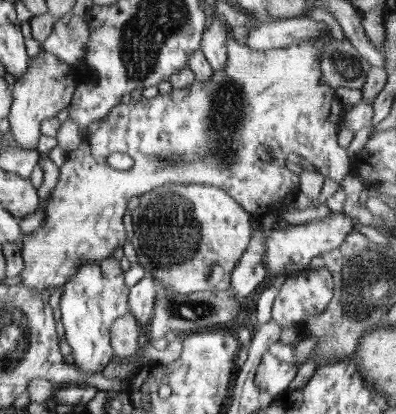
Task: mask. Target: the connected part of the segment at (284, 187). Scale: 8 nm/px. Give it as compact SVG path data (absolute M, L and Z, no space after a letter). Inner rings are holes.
M323 22L323 29L319 33L319 37L307 39L305 43L299 45L291 45L291 47L269 49L265 51L251 50L247 46L240 46L231 36L227 38L227 63L225 69L213 72L207 81L196 81L191 87L183 89L173 89L169 94L159 94L151 100L142 98L139 102L131 101L129 103L120 103L108 112L98 123L92 125L92 134L88 134L81 141L75 150L67 152L63 166L59 167L59 178L57 184L51 192L50 199L45 204L45 224L39 227L31 234L23 234L22 241L22 257L24 262L23 270L20 272L21 283L27 288L41 291L49 286L61 287L75 273L83 263L91 261L100 261L114 254L116 248L122 247L126 241L126 230L124 229L124 214L127 212L127 203L133 196L142 197L146 192L153 189L176 185L176 184L206 184L217 188L222 188L229 193L236 203L239 203L251 217L263 216L265 213L273 210L272 205L278 208L285 208L292 202L294 195L300 188L300 175L294 174L287 168L287 159L289 154L295 154L296 157L302 158L307 164L313 166L313 171L321 174L324 178L333 178L338 183L345 183L349 179L350 162L344 147L339 146L337 142L336 126L343 126L345 115L345 106L339 101L336 90L327 85L323 81L321 75L321 50L325 46L325 42L329 42L333 38L331 36L331 26L329 27ZM115 152L128 154L134 161L135 165L129 170L115 170L107 163L107 157Z

